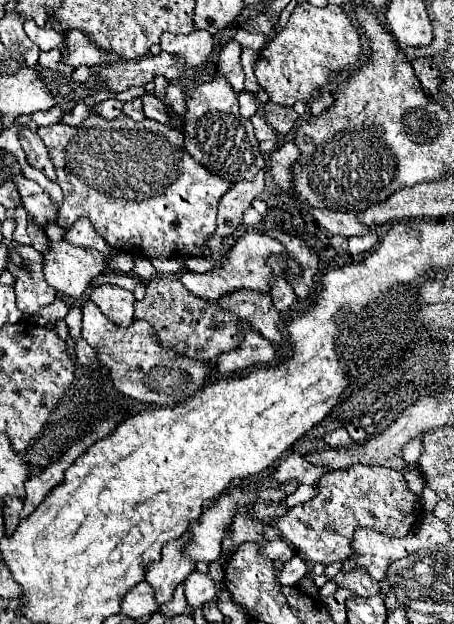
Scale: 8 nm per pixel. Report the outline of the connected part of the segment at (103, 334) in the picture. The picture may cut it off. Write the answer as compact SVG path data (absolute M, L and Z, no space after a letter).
M93 301L83 307L83 339L91 347L95 345L99 361L107 367L109 379L119 393L159 407L195 395L213 369L209 361L197 361L189 355L171 351L171 347L163 347L155 329L143 319L135 319L131 327L115 327L115 323L109 323Z

